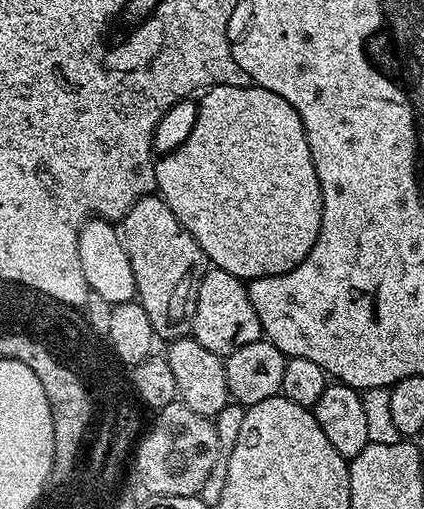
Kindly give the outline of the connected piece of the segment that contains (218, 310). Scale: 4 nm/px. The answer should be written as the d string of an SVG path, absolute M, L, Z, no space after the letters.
M210 269L196 284L197 303L192 304L193 326L192 338L203 349L211 349L211 353L228 357L232 351L238 351L243 345L251 345L262 338L259 317L251 305L249 288L239 277L226 271Z

